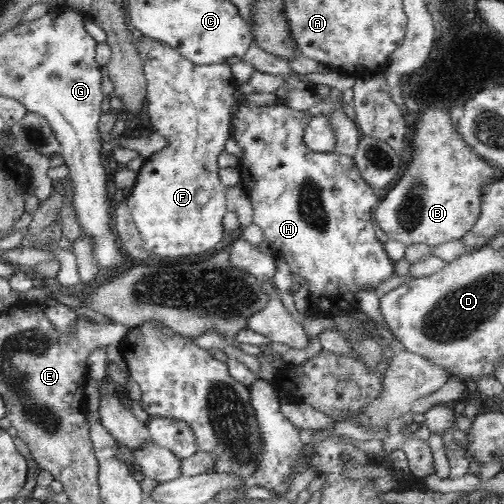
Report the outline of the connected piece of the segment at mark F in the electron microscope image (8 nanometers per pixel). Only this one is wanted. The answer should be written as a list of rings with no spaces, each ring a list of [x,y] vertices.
[[[142,34],[142,40],[135,40],[136,51],[140,55],[140,61],[142,61],[142,67],[144,67],[144,76],[147,81],[147,108],[150,117],[150,124],[153,127],[153,131],[158,132],[160,135],[168,139],[169,143],[167,147],[164,147],[160,152],[153,154],[150,158],[146,158],[142,168],[137,172],[137,179],[135,185],[130,189],[130,193],[126,196],[126,205],[132,213],[132,220],[136,225],[136,228],[141,234],[144,249],[149,253],[159,254],[160,256],[169,256],[170,258],[176,258],[180,256],[188,256],[190,254],[200,254],[208,250],[212,251],[221,246],[222,234],[225,232],[225,228],[222,224],[224,215],[228,212],[226,208],[226,187],[220,183],[220,177],[218,175],[218,155],[224,150],[224,143],[226,140],[232,137],[232,117],[237,109],[237,106],[246,101],[246,95],[240,93],[240,83],[234,78],[232,74],[231,65],[227,64],[194,64],[190,62],[185,56],[182,56],[178,49],[172,48],[165,42],[154,40],[151,36]]]

